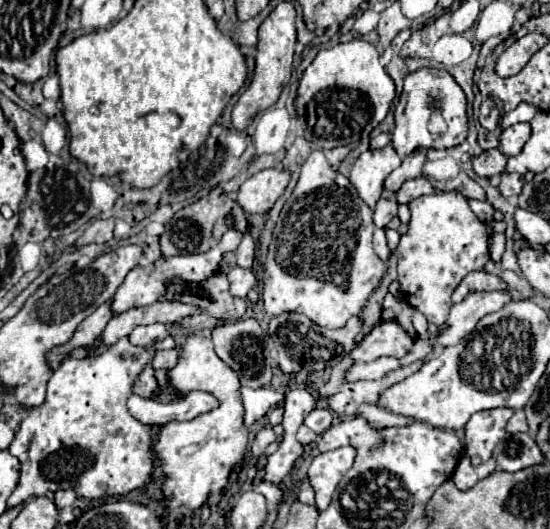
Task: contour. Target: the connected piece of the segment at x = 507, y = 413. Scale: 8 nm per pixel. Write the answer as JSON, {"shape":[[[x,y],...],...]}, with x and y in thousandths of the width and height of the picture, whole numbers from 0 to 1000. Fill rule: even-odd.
{"shape":[[[895,771],[865,779],[851,794],[844,847],[862,881],[884,873],[895,862],[902,839],[920,824],[920,798],[931,790],[931,783],[931,771]]]}

